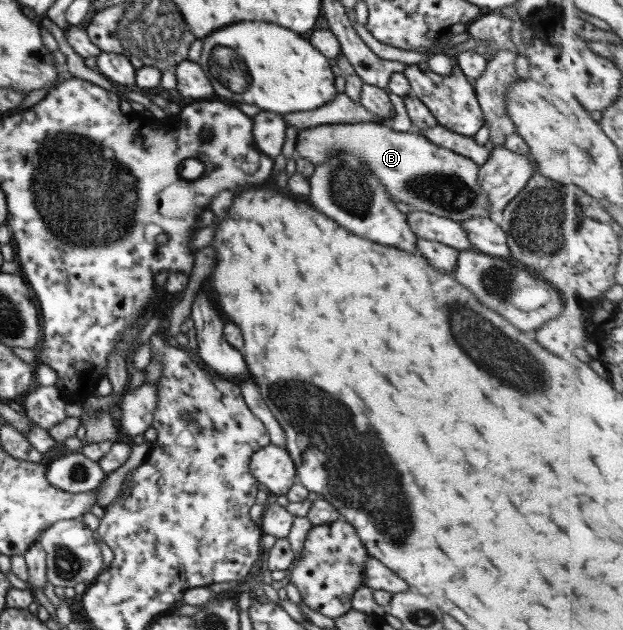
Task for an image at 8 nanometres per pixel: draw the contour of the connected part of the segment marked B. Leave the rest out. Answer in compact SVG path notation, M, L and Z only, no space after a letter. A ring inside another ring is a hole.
M377 123L328 124L300 129L296 150L300 158L306 158L314 166L324 163L334 151L346 151L356 155L356 159L367 164L371 175L377 178L392 199L404 202L413 210L424 211L456 222L464 222L470 218L488 218L488 195L482 191L479 182L480 166L472 159L456 154L456 152L435 146L420 133L413 131L395 132Z

